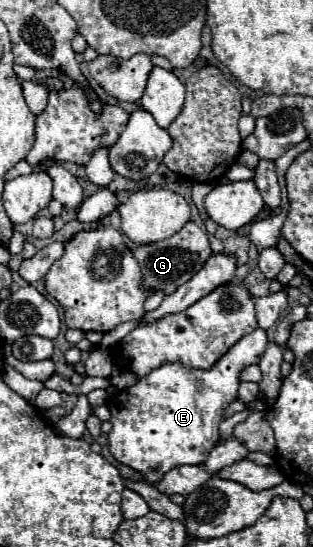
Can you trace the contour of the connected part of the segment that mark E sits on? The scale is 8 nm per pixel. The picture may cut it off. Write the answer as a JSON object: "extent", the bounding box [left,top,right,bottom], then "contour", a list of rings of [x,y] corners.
{"extent":[108,328,266,482],"contour":[[[256,328],[236,342],[208,372],[190,370],[182,364],[164,364],[140,378],[126,394],[122,390],[112,398],[112,404],[108,404],[112,412],[112,432],[108,434],[112,456],[142,472],[150,482],[158,482],[176,466],[204,464],[210,450],[216,446],[222,410],[238,396],[238,374],[246,366],[260,362],[266,344],[266,332]]]}

